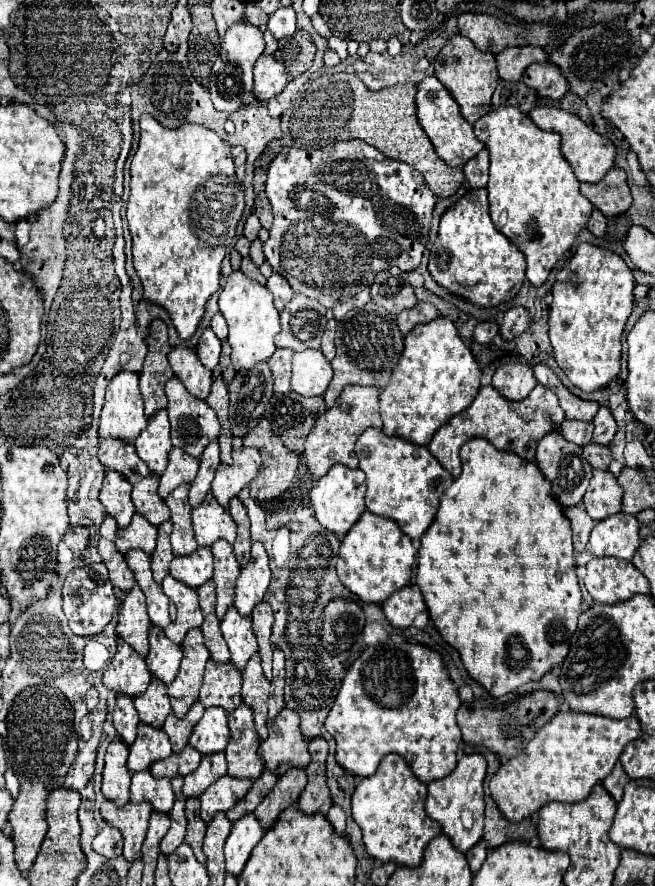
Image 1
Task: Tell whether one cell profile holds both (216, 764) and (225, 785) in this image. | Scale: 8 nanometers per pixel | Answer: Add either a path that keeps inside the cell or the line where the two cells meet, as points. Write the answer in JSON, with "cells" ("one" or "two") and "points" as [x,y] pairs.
{"cells":"two","points":[[199,797],[203,795],[204,790],[210,784],[213,784],[220,776],[225,776],[227,773]]}

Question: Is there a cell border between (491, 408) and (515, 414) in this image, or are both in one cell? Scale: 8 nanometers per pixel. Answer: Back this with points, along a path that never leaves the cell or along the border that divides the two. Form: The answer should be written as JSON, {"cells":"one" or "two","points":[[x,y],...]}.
{"cells":"one","points":[[496,416]]}

